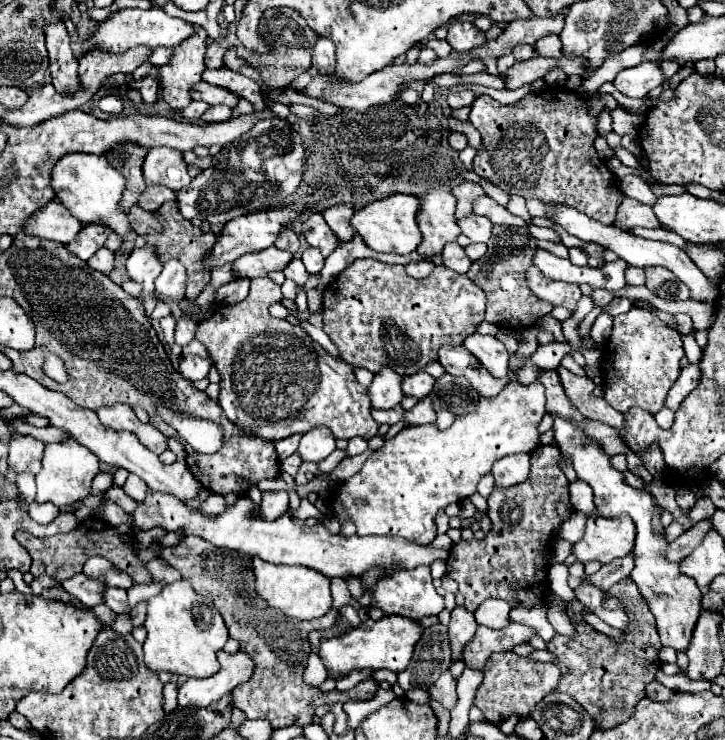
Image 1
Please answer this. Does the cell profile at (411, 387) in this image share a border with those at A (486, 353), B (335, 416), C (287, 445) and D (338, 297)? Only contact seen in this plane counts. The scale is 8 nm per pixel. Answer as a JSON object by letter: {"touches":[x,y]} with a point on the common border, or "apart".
{"A":"apart","B":"apart","C":"apart","D":{"touches":[413,374]}}

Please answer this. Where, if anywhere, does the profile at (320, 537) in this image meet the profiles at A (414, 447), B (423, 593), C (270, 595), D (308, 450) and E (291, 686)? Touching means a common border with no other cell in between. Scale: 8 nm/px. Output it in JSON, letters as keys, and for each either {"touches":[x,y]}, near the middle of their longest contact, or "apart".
{"A":{"touches":[394,536]},"B":{"touches":[412,567]},"C":{"touches":[292,565]},"D":"apart","E":{"touches":[219,547]}}

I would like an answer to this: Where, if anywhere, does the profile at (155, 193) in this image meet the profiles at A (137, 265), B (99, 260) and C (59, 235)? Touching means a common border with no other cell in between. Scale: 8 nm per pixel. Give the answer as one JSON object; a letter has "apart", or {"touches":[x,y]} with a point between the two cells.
{"A":"apart","B":"apart","C":"apart"}

